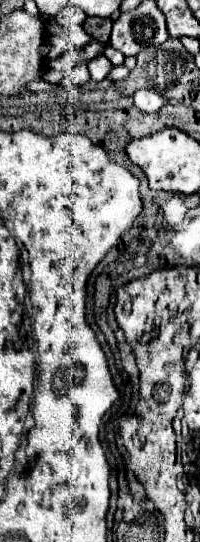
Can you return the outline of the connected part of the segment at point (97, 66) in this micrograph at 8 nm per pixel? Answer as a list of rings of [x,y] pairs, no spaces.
[[[98,56],[98,58],[94,58],[94,60],[88,62],[90,78],[96,80],[96,82],[98,82],[98,80],[104,80],[106,74],[110,72],[110,68],[112,68],[112,64],[110,64],[110,60],[108,60],[106,56]]]

